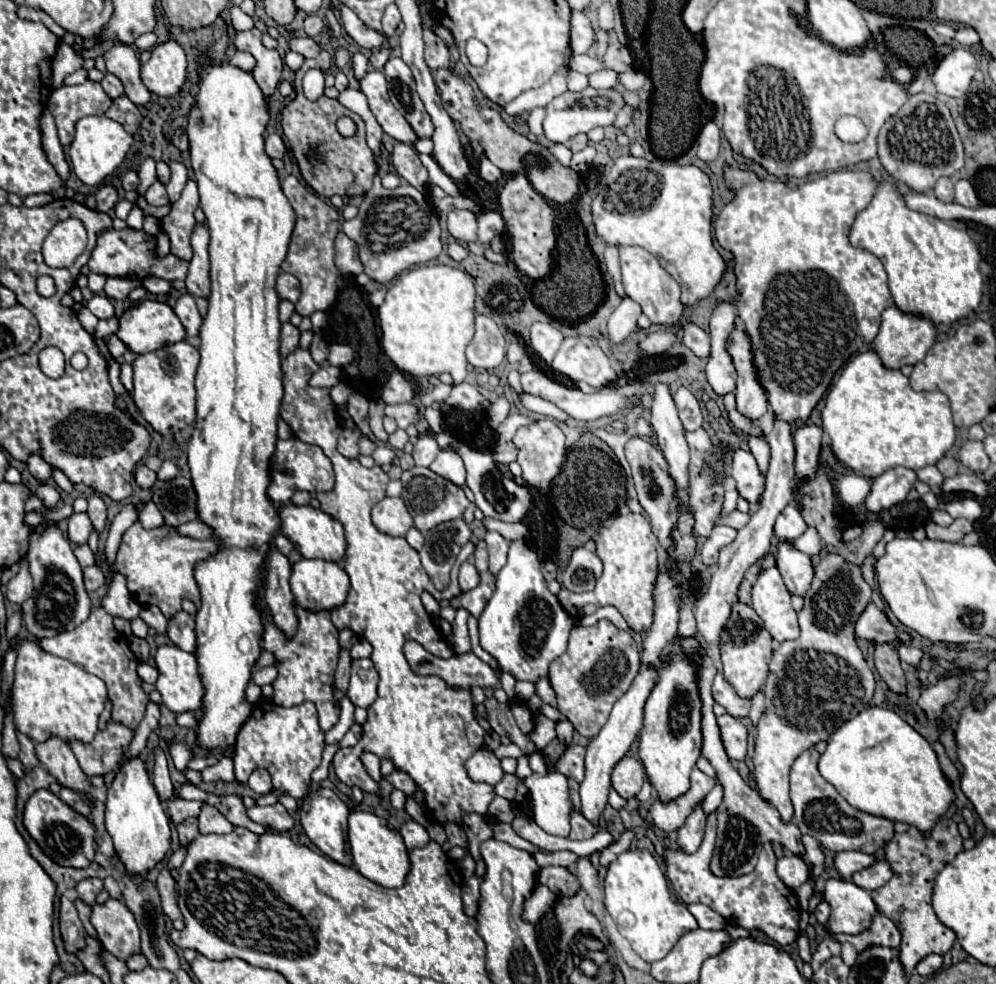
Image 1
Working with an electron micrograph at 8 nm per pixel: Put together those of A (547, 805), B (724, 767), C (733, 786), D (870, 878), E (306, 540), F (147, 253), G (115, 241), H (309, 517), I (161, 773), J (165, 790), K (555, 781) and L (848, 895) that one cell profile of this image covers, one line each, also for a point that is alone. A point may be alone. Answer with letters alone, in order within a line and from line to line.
A K
B C
D
E H
F G
I J
L

